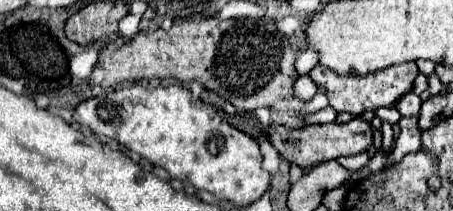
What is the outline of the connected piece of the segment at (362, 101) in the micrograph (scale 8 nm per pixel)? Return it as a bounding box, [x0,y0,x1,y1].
[309,62,419,116]

